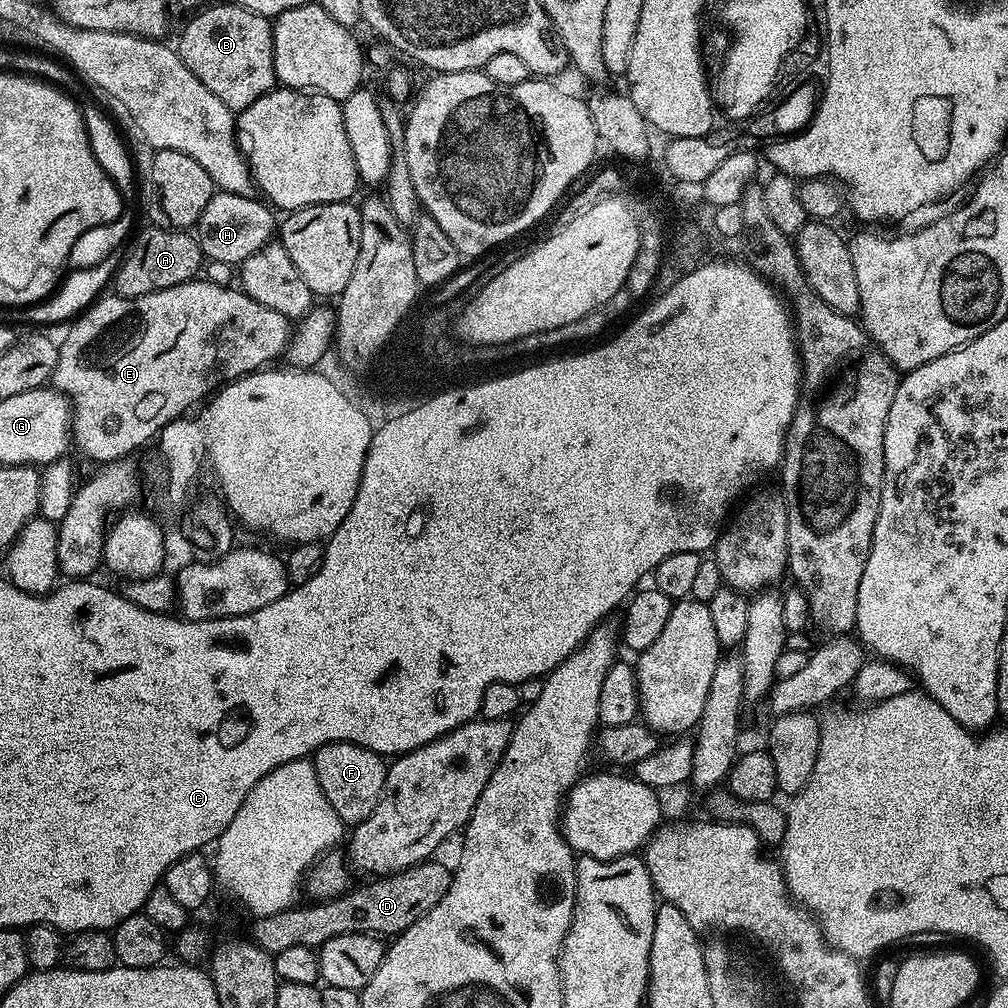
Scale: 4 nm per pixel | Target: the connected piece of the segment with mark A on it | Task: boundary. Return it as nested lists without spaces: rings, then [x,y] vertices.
[[[167,226],[159,227],[144,228],[131,237],[127,245],[128,253],[122,258],[119,257],[110,281],[111,291],[115,295],[125,296],[127,300],[138,298],[142,294],[185,284],[186,281],[195,280],[201,275],[200,263],[205,263],[206,257],[195,235]]]

